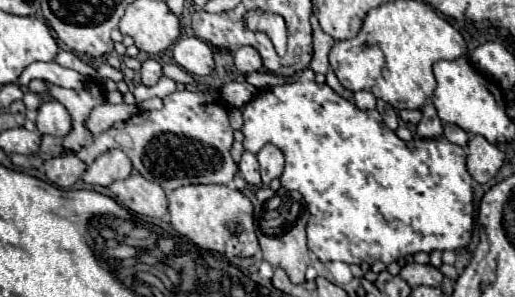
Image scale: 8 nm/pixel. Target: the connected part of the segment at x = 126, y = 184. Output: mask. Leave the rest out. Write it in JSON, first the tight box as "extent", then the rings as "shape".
{"extent":[110,174,168,218],"shape":[[[132,174],[126,180],[114,182],[110,186],[120,204],[136,214],[150,218],[164,218],[168,214],[168,194],[160,184],[146,180],[140,174]]]}

